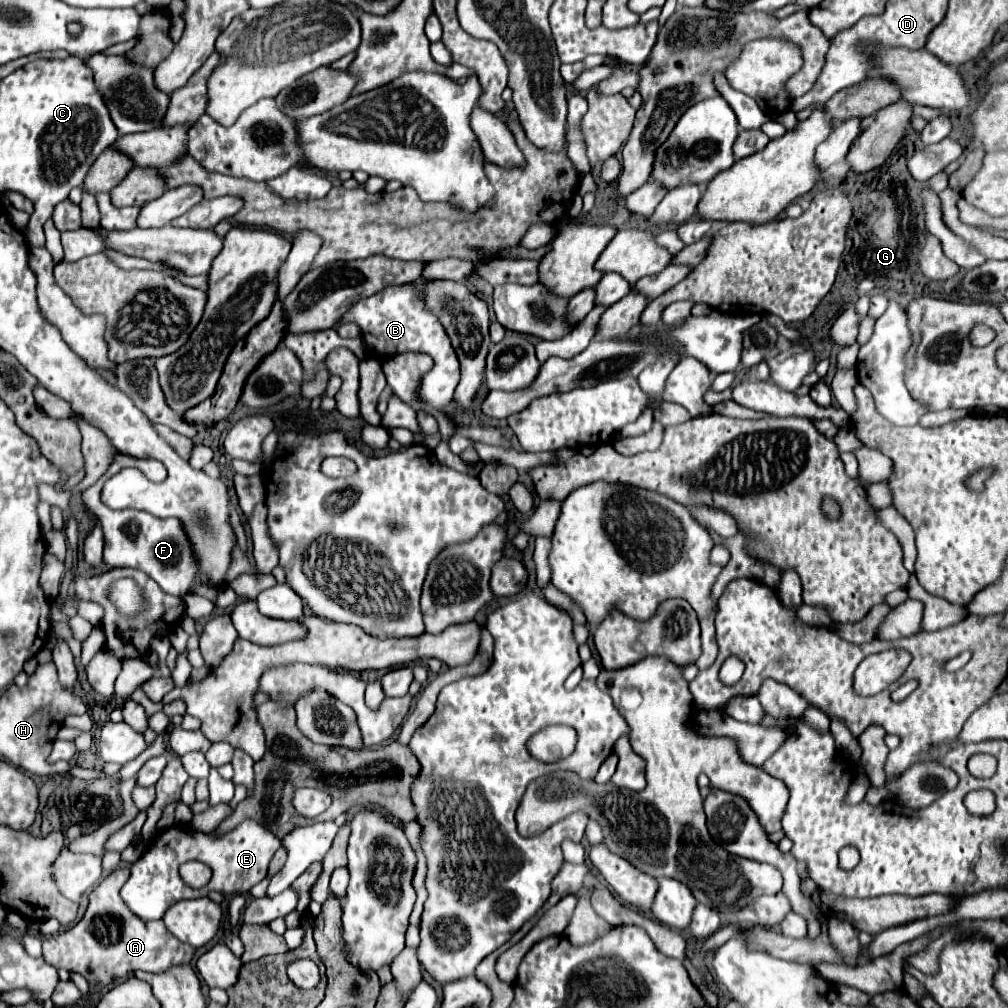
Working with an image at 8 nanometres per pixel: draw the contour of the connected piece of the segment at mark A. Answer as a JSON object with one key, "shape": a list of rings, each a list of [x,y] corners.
{"shape":[[[128,867],[112,871],[92,893],[90,905],[84,917],[68,931],[44,937],[42,955],[54,967],[64,967],[74,973],[82,973],[90,983],[104,979],[104,975],[116,975],[118,979],[132,977],[134,971],[142,969],[148,973],[162,973],[176,965],[188,965],[194,957],[194,949],[188,943],[180,943],[168,935],[162,921],[144,923],[128,911],[120,899],[120,887],[128,879]]]}

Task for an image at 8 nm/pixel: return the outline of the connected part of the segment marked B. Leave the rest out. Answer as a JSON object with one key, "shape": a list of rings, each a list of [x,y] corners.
{"shape":[[[416,283],[388,285],[376,295],[360,299],[342,315],[340,323],[356,323],[360,327],[368,357],[388,359],[406,351],[430,355],[434,359],[434,367],[422,375],[418,385],[418,399],[424,405],[440,411],[452,401],[452,393],[460,381],[458,359],[450,345],[450,337],[446,335],[440,319],[426,307],[422,289]]]}

